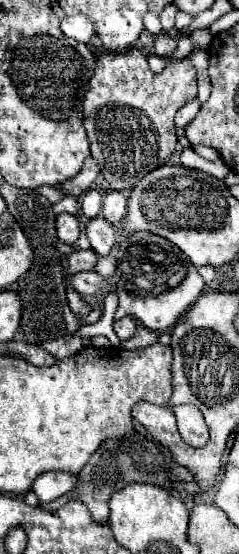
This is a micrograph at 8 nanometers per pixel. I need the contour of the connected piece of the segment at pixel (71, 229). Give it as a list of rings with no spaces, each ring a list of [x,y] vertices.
[[[59,214],[57,216],[57,236],[61,242],[73,246],[79,238],[79,220],[73,214]]]

